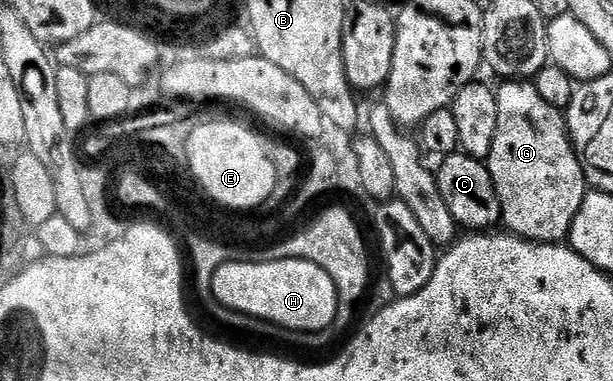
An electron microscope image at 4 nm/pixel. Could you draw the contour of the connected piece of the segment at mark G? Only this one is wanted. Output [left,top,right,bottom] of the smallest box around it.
[488,83,588,244]

